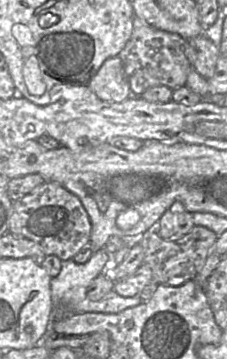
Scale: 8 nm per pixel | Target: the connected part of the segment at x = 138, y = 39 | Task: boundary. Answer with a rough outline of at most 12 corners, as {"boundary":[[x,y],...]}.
{"boundary":[[138,17],[119,53],[132,96],[186,85],[187,40]]}

